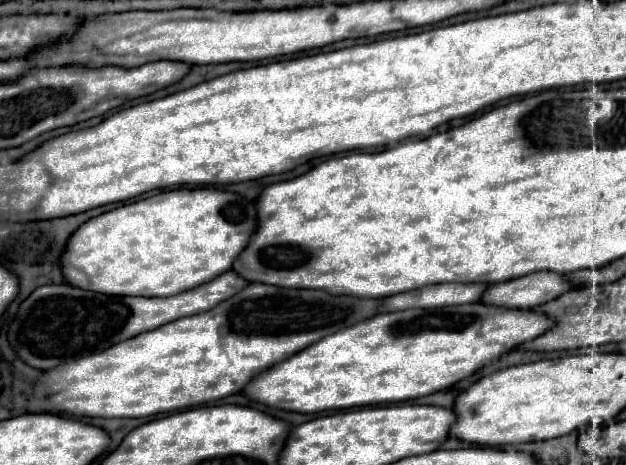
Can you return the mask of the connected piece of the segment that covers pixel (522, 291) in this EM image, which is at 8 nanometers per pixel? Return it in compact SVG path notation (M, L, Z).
M549 271L531 273L519 279L511 279L505 283L495 283L483 291L479 303L495 305L495 307L513 307L513 309L533 309L543 305L557 295L563 295L571 285L563 275L555 275Z

